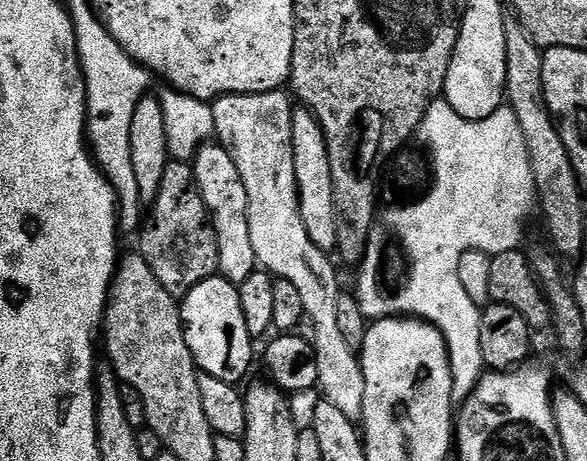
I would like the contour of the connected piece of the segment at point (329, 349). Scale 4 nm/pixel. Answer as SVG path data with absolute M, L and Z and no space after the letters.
M283 91L275 92L251 92L249 96L222 96L211 105L213 110L215 135L219 143L223 144L225 150L234 158L234 166L238 166L238 174L242 174L242 186L246 186L246 198L248 199L248 221L250 222L250 242L254 242L254 254L256 263L261 269L272 273L273 277L291 282L298 289L298 294L302 294L302 306L304 314L309 315L315 323L315 339L312 343L313 350L316 352L318 364L317 385L322 393L323 399L330 402L330 406L338 406L346 418L353 422L359 421L363 414L363 395L366 392L366 382L363 381L363 366L360 364L360 356L350 346L346 346L346 338L342 338L342 333L338 330L338 298L342 295L340 280L336 277L336 268L331 264L329 253L318 250L314 242L310 242L310 234L306 234L306 226L302 226L302 214L300 213L300 203L298 202L298 190L296 189L296 179L294 178L294 150L292 149L292 139L290 138L290 126L292 125L293 101L287 95L284 97Z

